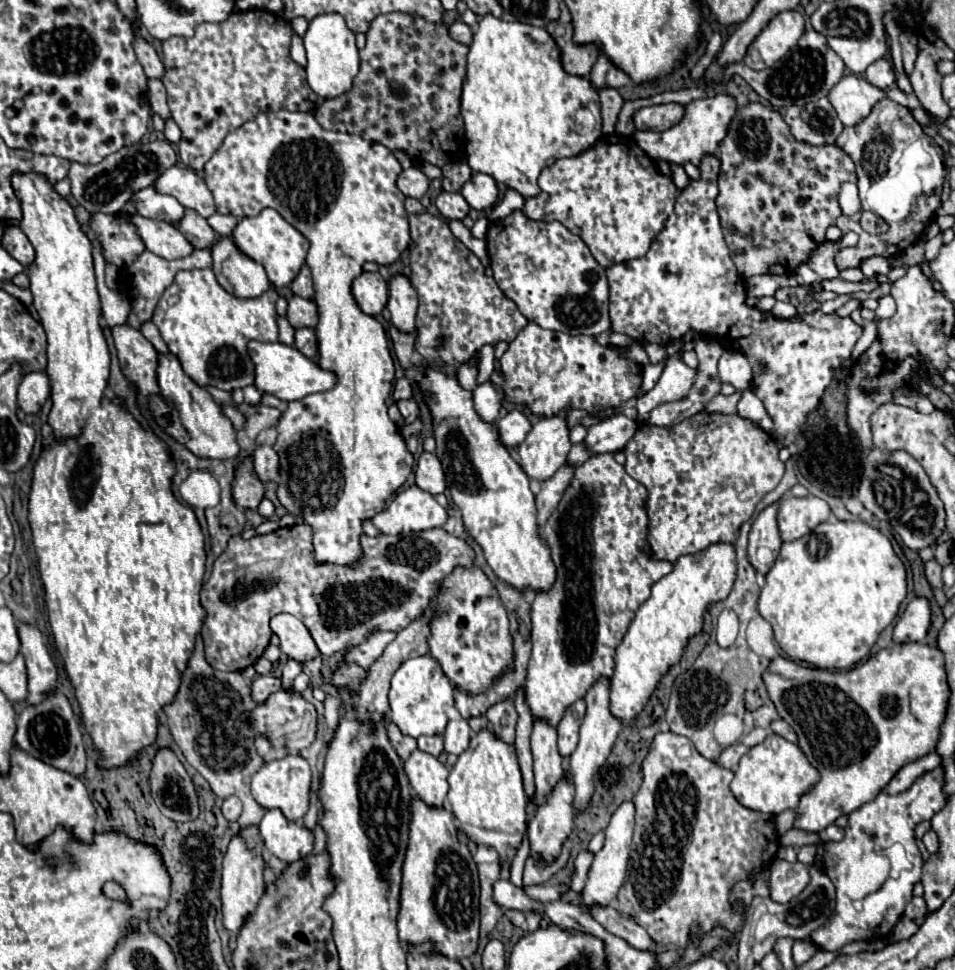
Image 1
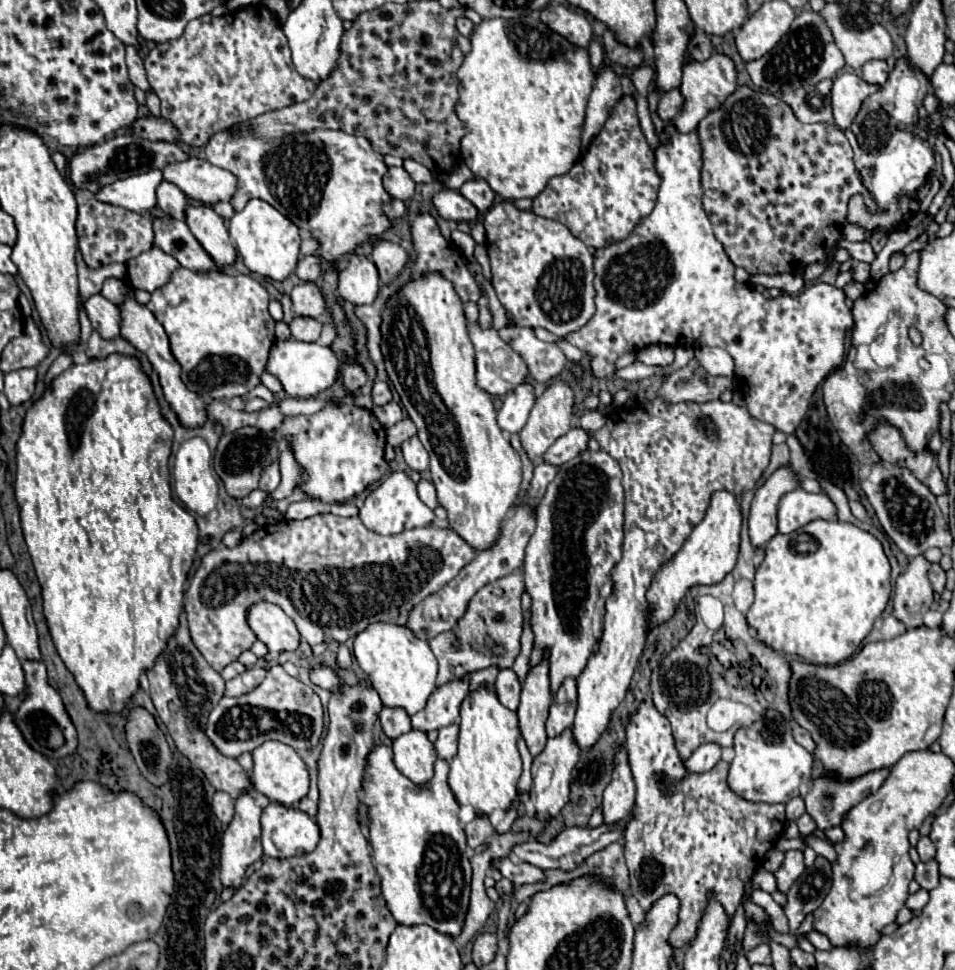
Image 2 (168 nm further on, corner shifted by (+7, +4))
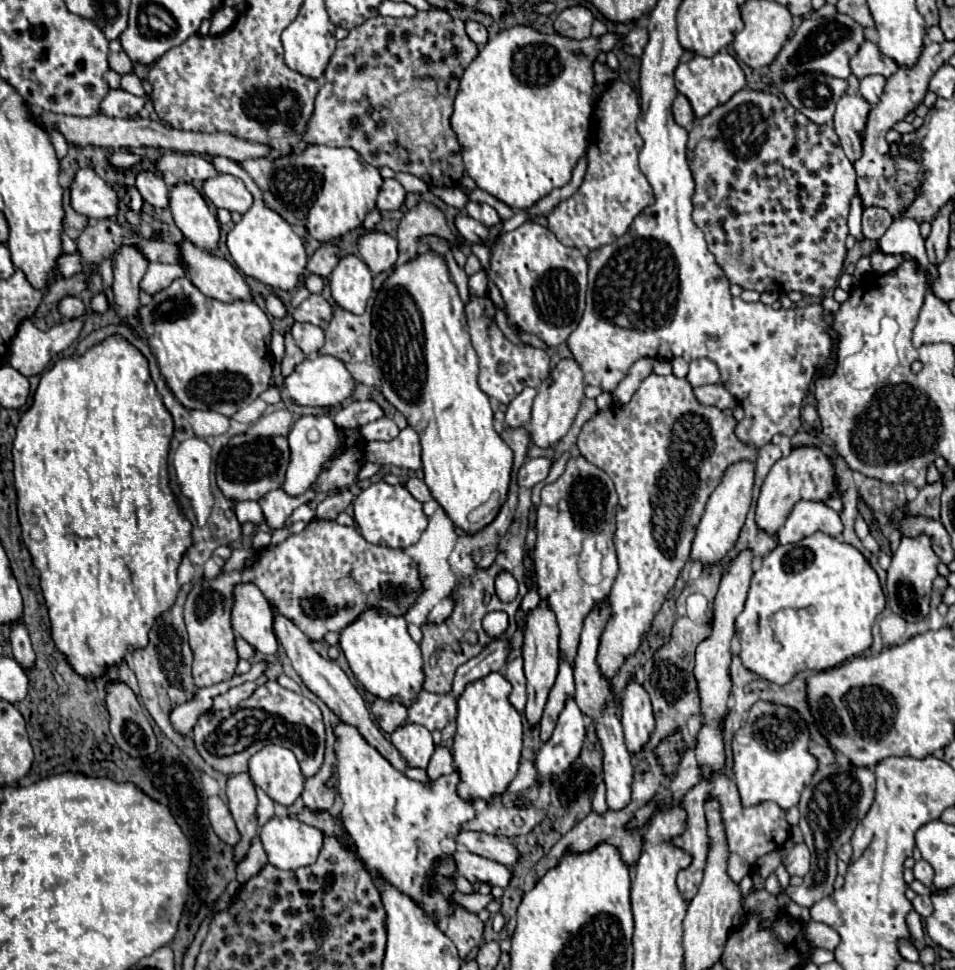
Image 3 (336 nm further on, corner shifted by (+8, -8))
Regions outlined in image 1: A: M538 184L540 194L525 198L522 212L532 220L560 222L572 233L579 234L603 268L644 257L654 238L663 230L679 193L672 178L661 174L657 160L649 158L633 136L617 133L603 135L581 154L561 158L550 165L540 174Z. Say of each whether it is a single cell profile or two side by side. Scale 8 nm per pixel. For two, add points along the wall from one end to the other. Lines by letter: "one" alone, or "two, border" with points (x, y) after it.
A: one

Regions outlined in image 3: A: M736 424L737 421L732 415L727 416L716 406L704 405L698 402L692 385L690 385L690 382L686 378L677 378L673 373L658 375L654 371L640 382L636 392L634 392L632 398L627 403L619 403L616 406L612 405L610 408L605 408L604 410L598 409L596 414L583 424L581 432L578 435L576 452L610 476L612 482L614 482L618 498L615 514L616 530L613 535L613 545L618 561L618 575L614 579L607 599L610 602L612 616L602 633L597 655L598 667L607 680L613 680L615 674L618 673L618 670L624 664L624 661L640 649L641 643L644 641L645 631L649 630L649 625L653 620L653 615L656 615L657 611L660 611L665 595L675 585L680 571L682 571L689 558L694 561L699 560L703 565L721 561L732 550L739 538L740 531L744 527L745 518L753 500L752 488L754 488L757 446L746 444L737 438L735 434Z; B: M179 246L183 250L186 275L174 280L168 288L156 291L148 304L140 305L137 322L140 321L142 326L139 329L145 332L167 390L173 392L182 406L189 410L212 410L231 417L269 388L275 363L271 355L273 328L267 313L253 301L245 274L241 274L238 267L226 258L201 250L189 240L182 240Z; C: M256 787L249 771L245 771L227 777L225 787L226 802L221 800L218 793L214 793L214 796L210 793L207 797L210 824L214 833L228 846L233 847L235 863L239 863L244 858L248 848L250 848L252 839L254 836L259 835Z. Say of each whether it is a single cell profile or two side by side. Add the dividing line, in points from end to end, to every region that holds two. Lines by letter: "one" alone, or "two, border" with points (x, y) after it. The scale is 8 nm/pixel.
A: two, border (754, 462), (741, 459), (733, 462), (723, 472), (705, 503), (695, 529), (690, 557)
B: two, border (186, 274), (196, 286), (210, 297), (227, 303), (239, 300), (252, 301)
C: two, border (226, 802), (240, 835), (240, 839), (235, 847)

